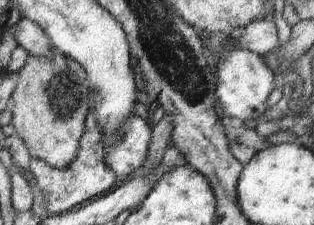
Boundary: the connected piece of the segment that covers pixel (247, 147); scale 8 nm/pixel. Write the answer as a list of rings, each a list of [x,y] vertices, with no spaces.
[[[244,125],[226,128],[225,134],[230,153],[234,155],[236,161],[244,166],[256,153],[260,153],[272,145],[266,140],[267,137],[262,137],[255,129],[248,129]]]

